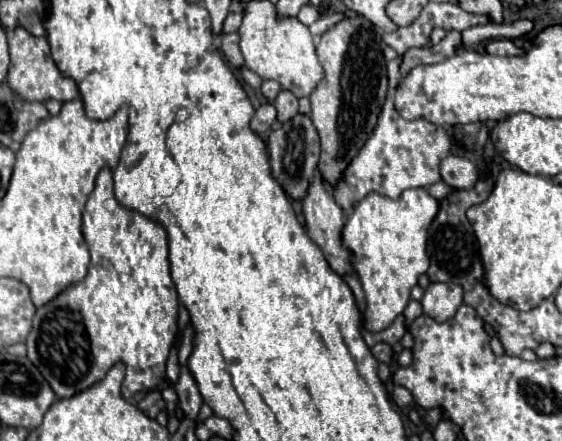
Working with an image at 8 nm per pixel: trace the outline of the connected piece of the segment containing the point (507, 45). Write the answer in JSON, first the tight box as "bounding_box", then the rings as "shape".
{"bounding_box":[486,39,522,55],"shape":[[[510,39],[490,41],[490,43],[486,45],[486,51],[488,51],[488,53],[494,53],[494,55],[522,55],[522,49],[516,47]]]}

